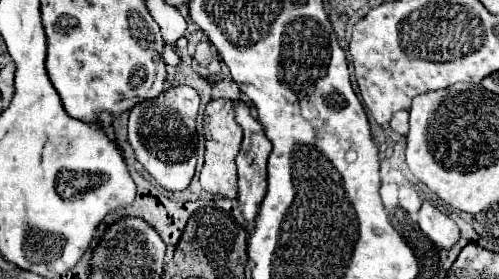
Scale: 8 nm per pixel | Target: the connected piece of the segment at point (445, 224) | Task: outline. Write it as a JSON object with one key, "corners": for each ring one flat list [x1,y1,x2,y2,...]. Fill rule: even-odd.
{"corners":[[424,202,418,212,420,230,442,250,450,250,460,240,460,230,452,218,442,214,430,202]]}

